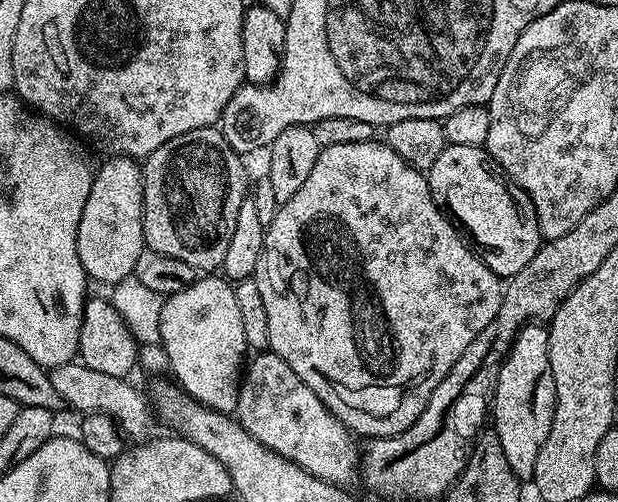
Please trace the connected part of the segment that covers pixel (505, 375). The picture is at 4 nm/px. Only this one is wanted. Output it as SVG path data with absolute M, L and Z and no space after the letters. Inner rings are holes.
M545 324L522 326L502 361L492 398L492 432L500 439L508 467L512 467L518 480L523 483L533 478L540 447L544 447L544 439L548 439L548 431L552 431L556 379L552 379L552 363L548 359L549 338L550 331Z

